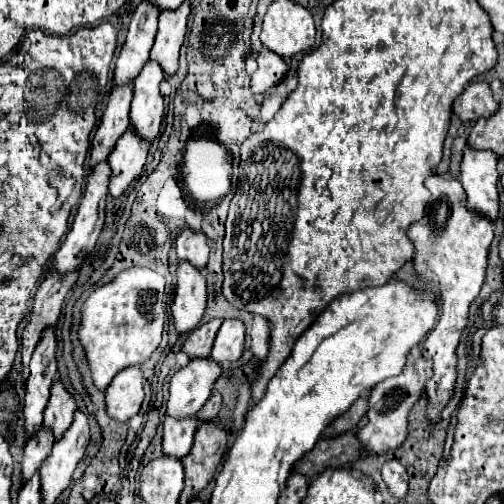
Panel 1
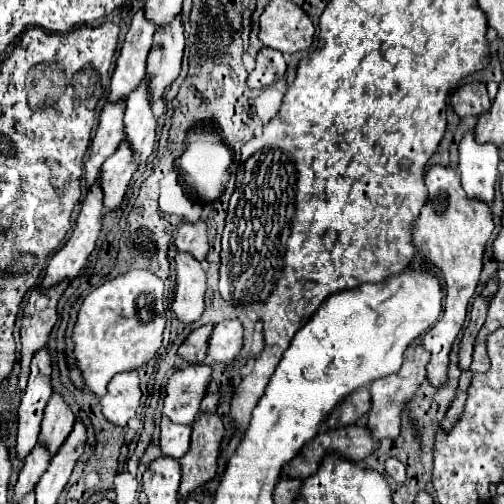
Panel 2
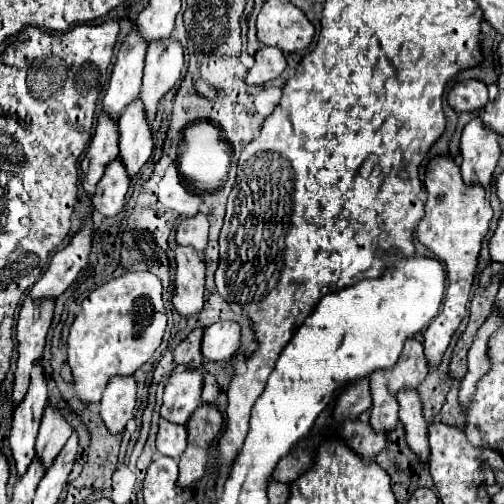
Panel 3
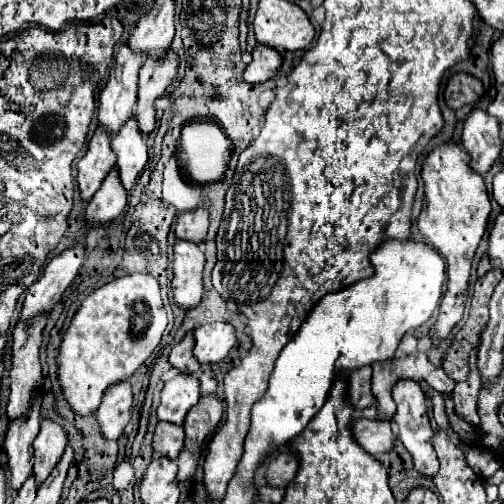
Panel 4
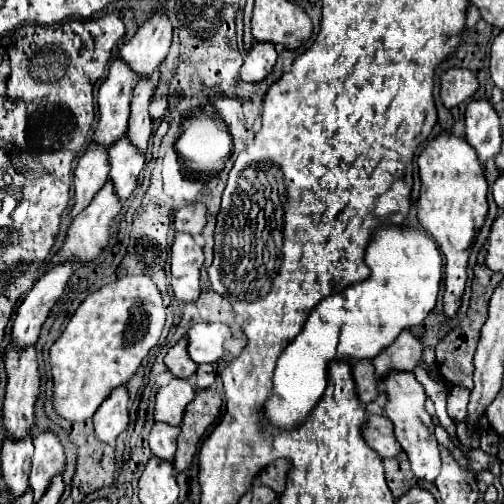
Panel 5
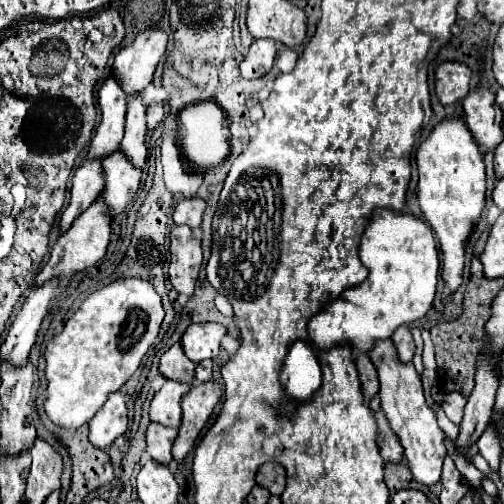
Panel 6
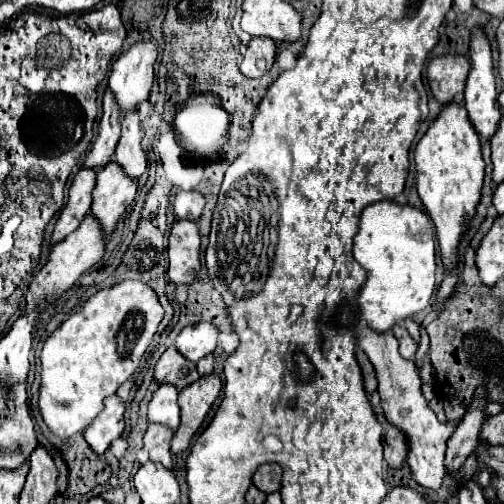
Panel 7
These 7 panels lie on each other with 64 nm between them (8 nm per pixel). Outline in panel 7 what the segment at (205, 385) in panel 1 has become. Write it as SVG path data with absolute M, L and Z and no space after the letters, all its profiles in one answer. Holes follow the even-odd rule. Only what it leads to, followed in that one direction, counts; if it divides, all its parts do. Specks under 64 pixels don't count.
M162 384L154 392L148 404L148 420L156 424L166 424L168 428L176 430L180 424L180 410L176 398L178 398L178 390L172 388L170 384Z

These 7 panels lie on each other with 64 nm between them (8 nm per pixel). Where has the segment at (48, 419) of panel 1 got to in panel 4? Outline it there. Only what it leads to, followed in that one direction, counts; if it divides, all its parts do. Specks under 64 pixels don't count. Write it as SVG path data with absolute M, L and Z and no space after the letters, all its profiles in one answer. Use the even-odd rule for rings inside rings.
M42 420L40 434L34 440L34 472L32 472L32 476L36 480L36 486L40 486L50 476L50 472L62 458L66 444L68 444L68 440L66 440L64 428L52 420Z

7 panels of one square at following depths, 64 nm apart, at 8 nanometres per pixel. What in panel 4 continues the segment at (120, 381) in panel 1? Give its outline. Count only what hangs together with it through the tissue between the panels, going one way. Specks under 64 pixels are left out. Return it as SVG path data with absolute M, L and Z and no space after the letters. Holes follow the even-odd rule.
M130 382L114 384L106 394L96 410L96 418L100 424L100 432L106 440L118 440L124 432L124 426L130 420L130 406L132 406L132 386Z

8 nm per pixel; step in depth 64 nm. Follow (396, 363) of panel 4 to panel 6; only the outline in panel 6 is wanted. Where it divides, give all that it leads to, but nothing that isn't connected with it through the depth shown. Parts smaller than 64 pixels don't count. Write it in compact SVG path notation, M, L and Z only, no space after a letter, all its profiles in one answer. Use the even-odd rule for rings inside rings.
M400 326L394 334L392 334L392 340L398 348L398 358L402 362L410 362L412 356L414 356L414 350L416 350L416 344L412 340L412 334L410 334L410 328L408 326Z

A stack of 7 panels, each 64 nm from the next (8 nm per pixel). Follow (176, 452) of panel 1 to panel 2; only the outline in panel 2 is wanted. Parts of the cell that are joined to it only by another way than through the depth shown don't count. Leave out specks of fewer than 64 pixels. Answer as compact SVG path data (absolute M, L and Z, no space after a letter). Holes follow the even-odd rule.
M162 416L162 420L160 420L160 450L162 450L162 454L172 456L172 458L184 456L184 452L188 452L188 444L190 444L190 432L192 432L190 426L172 424L172 420Z

